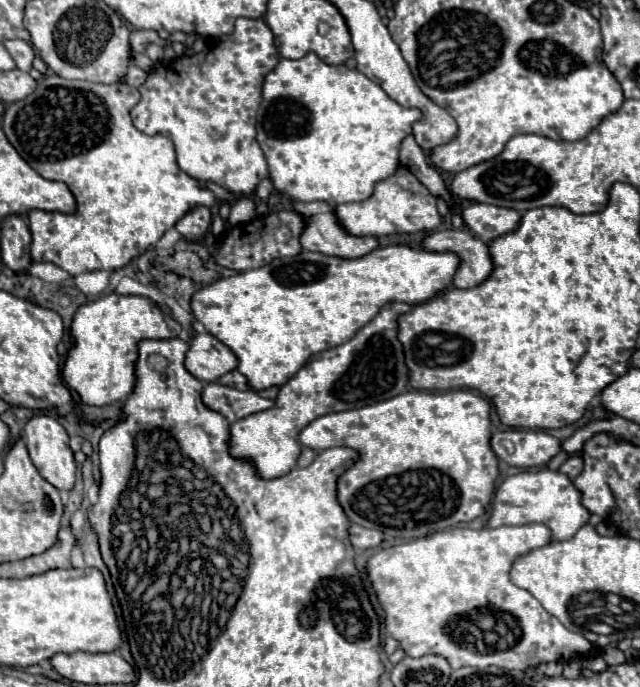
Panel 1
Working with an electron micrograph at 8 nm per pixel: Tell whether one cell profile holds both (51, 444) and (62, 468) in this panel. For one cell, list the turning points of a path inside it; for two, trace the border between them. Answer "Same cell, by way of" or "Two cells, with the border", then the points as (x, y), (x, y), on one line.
Same cell, by way of (57, 456)

